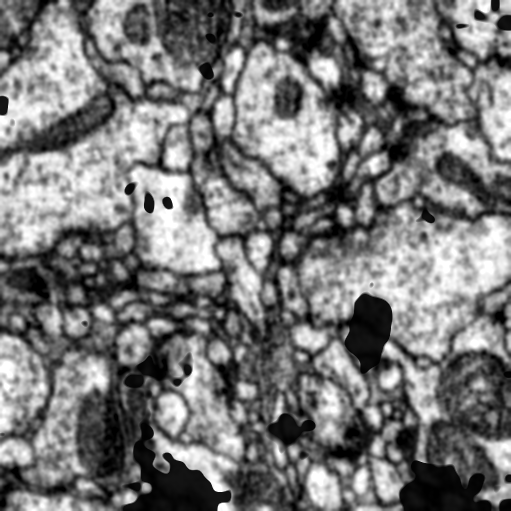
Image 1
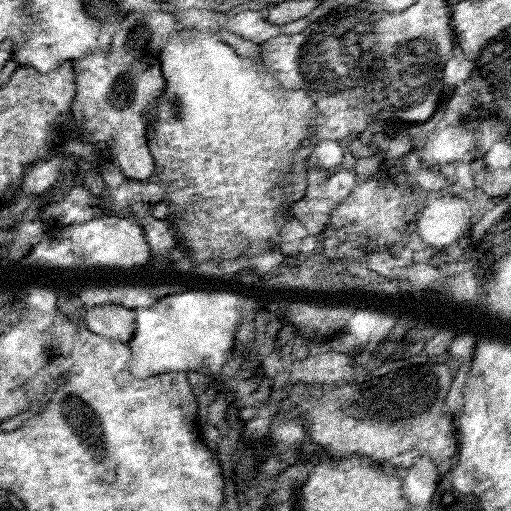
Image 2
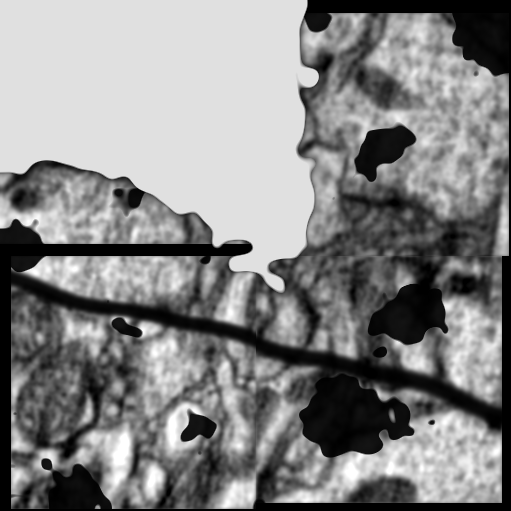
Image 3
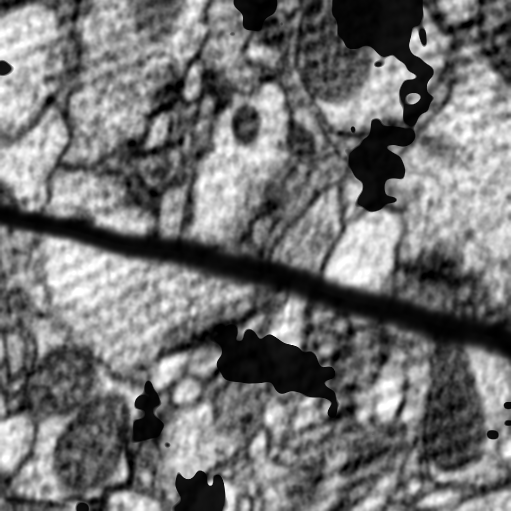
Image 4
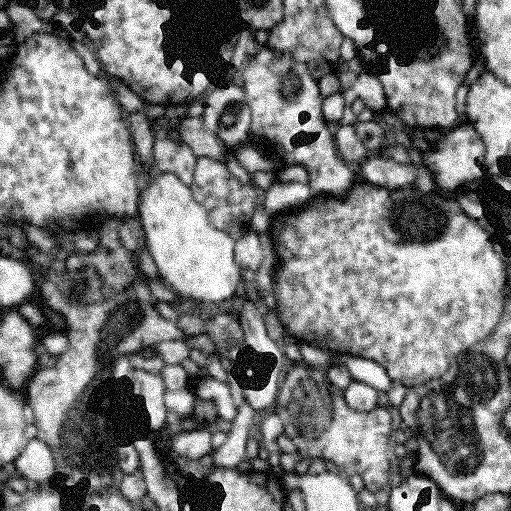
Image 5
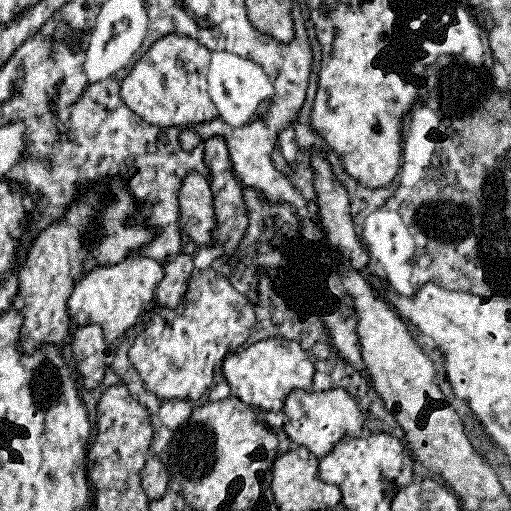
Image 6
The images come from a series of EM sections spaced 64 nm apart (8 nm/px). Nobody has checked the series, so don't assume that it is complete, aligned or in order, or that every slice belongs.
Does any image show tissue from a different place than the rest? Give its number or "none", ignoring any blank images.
6

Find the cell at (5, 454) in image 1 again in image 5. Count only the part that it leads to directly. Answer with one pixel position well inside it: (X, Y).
(36, 462)

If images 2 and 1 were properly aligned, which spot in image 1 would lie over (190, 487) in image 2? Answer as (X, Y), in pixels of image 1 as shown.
(19, 225)

